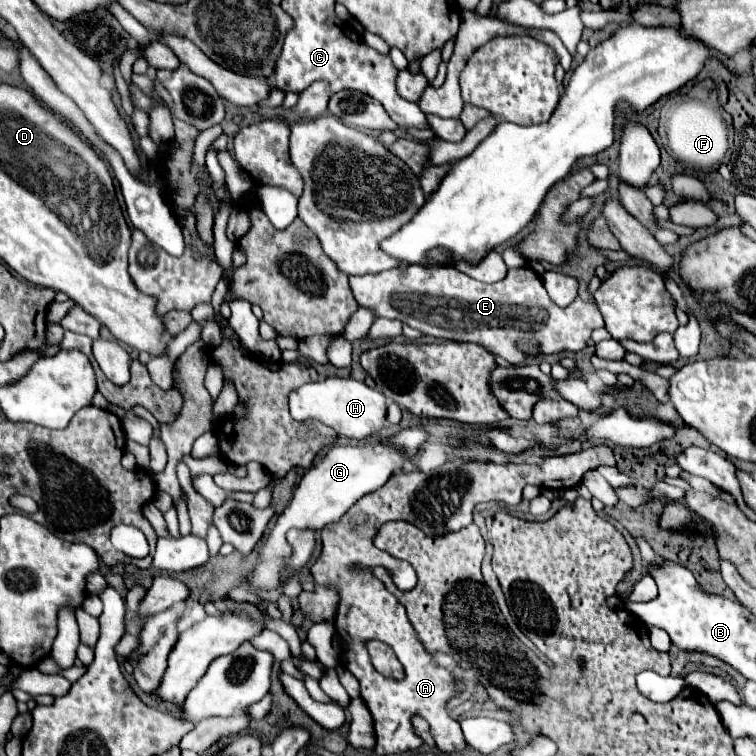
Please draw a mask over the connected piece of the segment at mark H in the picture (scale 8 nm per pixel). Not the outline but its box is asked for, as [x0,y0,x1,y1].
[289,376,387,440]

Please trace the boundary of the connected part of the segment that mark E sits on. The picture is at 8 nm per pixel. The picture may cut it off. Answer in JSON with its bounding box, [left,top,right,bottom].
[349,266,603,364]

